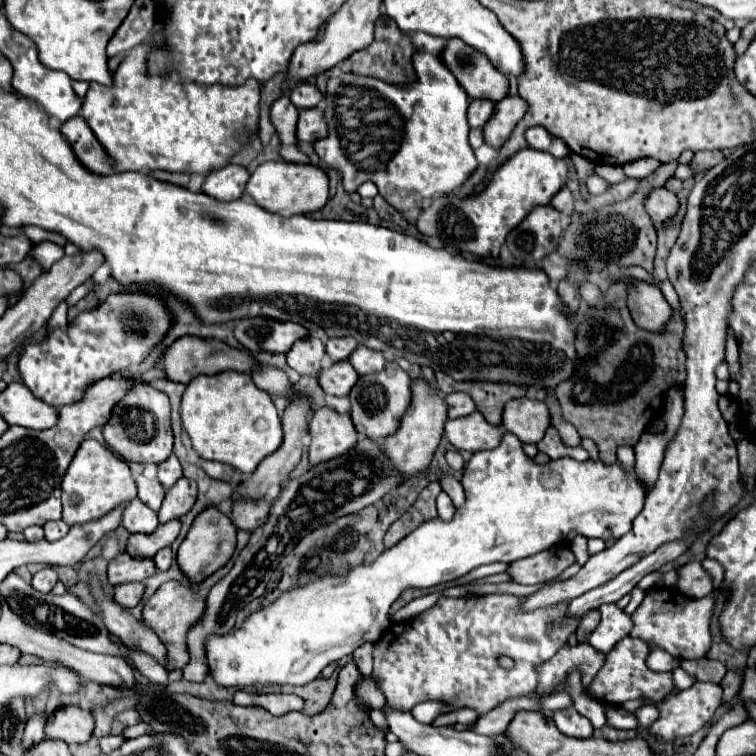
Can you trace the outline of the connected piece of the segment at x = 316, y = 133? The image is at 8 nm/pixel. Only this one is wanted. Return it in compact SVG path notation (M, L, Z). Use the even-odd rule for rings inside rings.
M321 108L299 110L297 122L297 138L301 142L317 142L319 138L327 136L327 122Z

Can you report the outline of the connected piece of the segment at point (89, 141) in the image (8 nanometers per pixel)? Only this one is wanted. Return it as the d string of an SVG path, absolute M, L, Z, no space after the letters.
M73 116L67 122L63 122L61 134L65 136L69 146L73 148L77 160L89 172L99 174L99 176L107 176L107 174L115 172L109 164L111 160L107 158L107 152L103 150L103 146L99 146L95 134L91 132L91 128L87 126L87 122L81 116Z

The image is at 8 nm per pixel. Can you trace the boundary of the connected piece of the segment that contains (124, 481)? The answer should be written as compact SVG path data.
M83 440L75 452L63 480L61 480L61 500L63 500L63 520L73 524L85 524L111 512L115 506L135 498L137 488L131 470L123 458L117 458L107 446L97 440Z

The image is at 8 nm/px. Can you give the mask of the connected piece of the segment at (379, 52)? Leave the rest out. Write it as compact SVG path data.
M381 14L375 22L375 40L361 52L355 52L349 60L351 60L351 72L359 74L359 76L373 76L379 78L387 84L411 84L415 82L417 74L413 70L411 58L415 54L415 44L411 42L411 38L401 32L395 24L393 18Z

